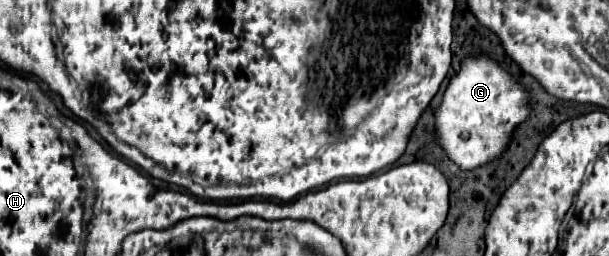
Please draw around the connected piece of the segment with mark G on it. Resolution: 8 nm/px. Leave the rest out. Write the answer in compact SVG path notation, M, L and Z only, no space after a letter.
M487 56L467 58L459 74L453 76L447 86L443 104L435 114L435 130L447 156L459 168L473 170L489 160L495 160L501 150L507 148L511 130L515 130L519 122L527 120L527 114L527 94L511 74L507 74L495 60Z

